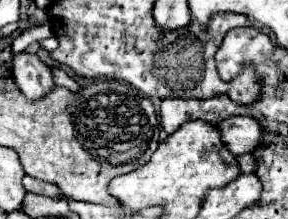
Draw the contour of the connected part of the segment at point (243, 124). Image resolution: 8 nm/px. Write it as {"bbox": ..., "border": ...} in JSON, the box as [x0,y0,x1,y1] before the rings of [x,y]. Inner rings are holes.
{"bbox":[217,116,263,156],"border":[[[233,116],[217,126],[221,128],[221,138],[235,156],[253,154],[257,150],[257,144],[263,140],[261,124],[247,116]]]}

